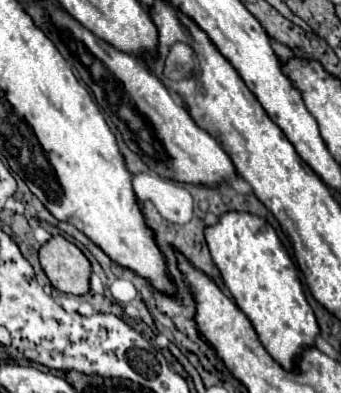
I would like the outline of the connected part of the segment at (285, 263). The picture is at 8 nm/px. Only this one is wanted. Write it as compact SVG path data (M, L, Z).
M226 212L214 226L204 228L204 238L212 260L220 270L224 286L232 294L236 306L250 320L262 346L286 370L296 370L296 360L302 350L314 344L318 324L306 302L296 266L274 228L260 216Z

